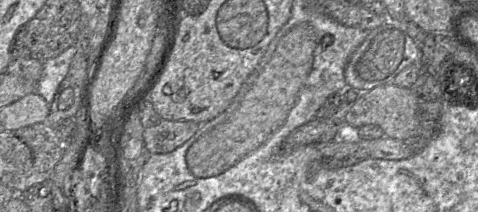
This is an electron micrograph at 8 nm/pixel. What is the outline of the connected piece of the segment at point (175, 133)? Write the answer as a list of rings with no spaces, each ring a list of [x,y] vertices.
[[[160,120],[144,129],[144,144],[150,155],[170,153],[187,142],[198,128],[191,121]]]

